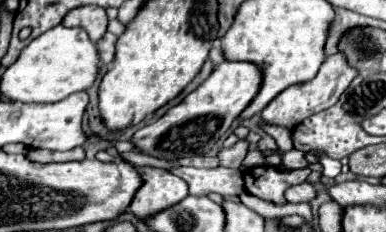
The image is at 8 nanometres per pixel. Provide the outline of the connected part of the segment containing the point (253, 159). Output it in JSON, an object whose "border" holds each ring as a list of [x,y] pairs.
{"border":[[[258,150],[249,151],[243,160],[243,166],[253,168],[264,165],[265,156]]]}

